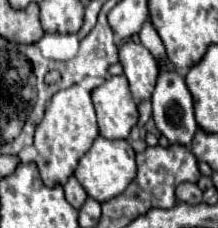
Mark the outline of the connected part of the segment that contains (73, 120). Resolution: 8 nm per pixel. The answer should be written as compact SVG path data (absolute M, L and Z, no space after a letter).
M79 84L59 90L51 98L45 110L45 116L35 132L35 148L37 148L35 164L39 168L41 180L49 188L53 188L55 184L63 186L69 180L69 176L75 172L79 158L91 148L97 136L99 136L99 128L97 128L95 110L91 104L91 92L83 90Z

